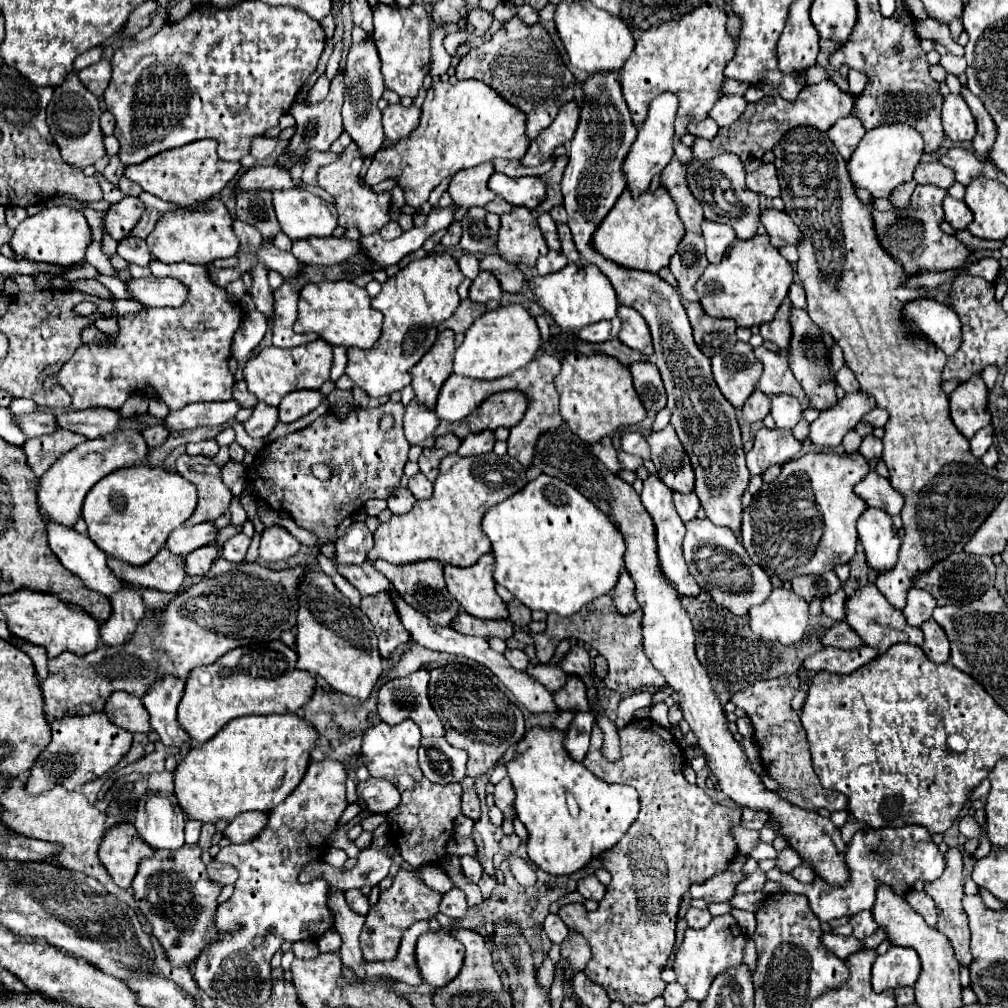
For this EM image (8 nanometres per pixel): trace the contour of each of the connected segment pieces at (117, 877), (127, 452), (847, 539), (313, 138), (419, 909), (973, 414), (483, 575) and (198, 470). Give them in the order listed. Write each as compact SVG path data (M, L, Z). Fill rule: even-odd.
M118 824L104 836L98 856L116 886L128 890L138 872L140 860L152 858L154 850L144 844L132 824Z
M118 430L110 436L98 436L94 440L86 440L84 444L72 448L72 452L66 452L52 468L40 478L38 486L38 506L44 508L44 514L48 514L54 522L74 526L76 520L82 514L82 502L84 496L90 492L90 488L108 476L110 472L124 468L124 466L136 466L146 462L148 458L148 446L140 432L136 430Z
M810 452L782 466L780 476L764 484L754 496L752 504L742 512L740 538L750 554L752 562L758 564L768 576L778 576L782 582L790 582L794 576L824 574L840 564L848 564L856 554L858 534L856 520L866 510L866 504L854 494L854 486L868 474L868 462L862 454L846 456L836 452Z
M342 74L336 76L330 84L330 94L326 96L324 102L320 102L318 106L300 106L300 102L296 102L290 108L290 114L296 118L296 134L292 136L292 140L286 146L286 154L280 154L276 160L276 166L292 170L296 164L306 166L306 154L308 150L320 150L320 152L328 152L332 142L342 134L342 100L344 100L344 84L342 84Z
M400 868L398 874L394 876L394 882L388 890L380 892L380 900L370 908L366 914L366 922L360 934L360 946L362 954L368 962L374 960L394 960L396 952L400 948L402 934L418 920L430 920L438 914L442 894L428 888L424 882L418 880L414 870L404 870Z
M980 376L960 384L950 396L950 414L954 426L962 432L964 438L972 438L974 432L990 424L990 414L986 408L986 384Z
M488 552L468 568L446 566L444 576L448 592L460 602L464 612L484 620L502 620L508 618L508 606L494 590L492 570L494 556Z
M182 454L176 460L178 474L198 488L198 506L188 518L188 524L214 522L230 506L232 492L222 482L220 468L206 456Z

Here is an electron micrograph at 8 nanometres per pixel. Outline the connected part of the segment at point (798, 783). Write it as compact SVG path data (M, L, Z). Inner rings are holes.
M798 674L778 676L774 680L760 680L756 684L750 684L746 690L740 690L732 694L730 702L744 710L746 716L752 722L754 728L754 740L760 748L760 760L764 770L772 780L778 782L778 796L784 796L784 800L792 802L798 808L804 810L820 810L826 808L830 812L846 810L846 796L840 792L824 790L810 760L810 746L806 732L800 722L800 714L792 708L792 698L800 690L800 678Z

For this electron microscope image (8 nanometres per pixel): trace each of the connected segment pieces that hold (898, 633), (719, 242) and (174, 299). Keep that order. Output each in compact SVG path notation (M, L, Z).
M866 584L864 588L858 588L854 596L846 600L846 622L852 626L852 630L858 632L858 636L868 644L870 648L876 648L880 654L898 642L910 642L910 644L924 644L924 634L920 628L912 628L906 624L904 616L900 610L892 608L888 600L882 596L882 592L876 588L876 584Z
M702 222L702 236L706 242L706 258L710 264L718 264L726 252L726 248L736 240L736 234L726 224L716 222Z
M136 278L128 282L128 290L134 294L134 300L152 306L152 308L178 308L184 304L188 288L176 278Z

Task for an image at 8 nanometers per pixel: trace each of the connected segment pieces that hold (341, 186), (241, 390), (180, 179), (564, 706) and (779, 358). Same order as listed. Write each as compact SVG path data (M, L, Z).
M352 142L334 164L322 166L318 170L318 184L320 184L320 188L324 188L326 192L330 192L334 196L340 226L344 226L344 228L354 226L362 234L374 234L374 232L380 232L380 228L390 222L392 196L390 196L390 192L376 194L370 188L364 188L358 184L358 174L360 174L362 164L364 164L364 156L360 156L360 148L356 148L356 144Z
M244 380L234 382L232 396L234 396L234 400L236 400L242 408L254 408L254 406L256 406L256 402L258 402L258 398L256 398L252 392L248 392L248 388L246 388L246 382L244 382Z
M198 140L194 144L186 144L176 150L156 154L152 156L152 160L146 160L144 164L132 168L126 166L124 176L128 180L138 182L146 192L188 208L218 194L228 182L236 178L240 170L240 162L224 162L216 156L216 140Z
M568 676L566 686L554 694L554 702L560 710L590 710L586 700L586 686L576 676Z
M760 346L760 348L754 350L754 354L764 364L764 374L758 382L758 388L766 396L784 392L784 394L800 398L804 408L810 406L808 396L804 396L804 390L800 388L800 384L796 384L796 380L792 376L792 370L788 368L788 350L772 352L772 350L766 350L764 346Z

